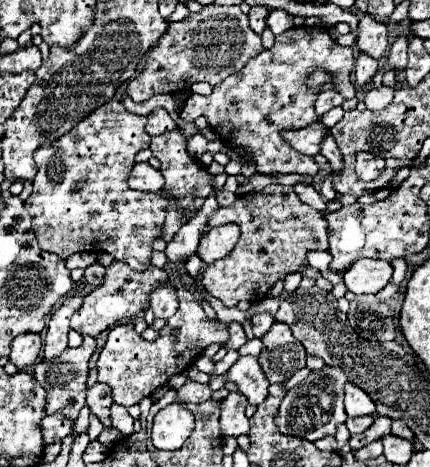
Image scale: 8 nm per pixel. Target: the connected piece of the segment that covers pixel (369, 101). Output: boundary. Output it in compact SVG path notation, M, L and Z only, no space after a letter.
M387 86L371 88L371 90L365 94L365 106L367 106L367 110L387 108L391 100L393 100L393 88L387 88Z

